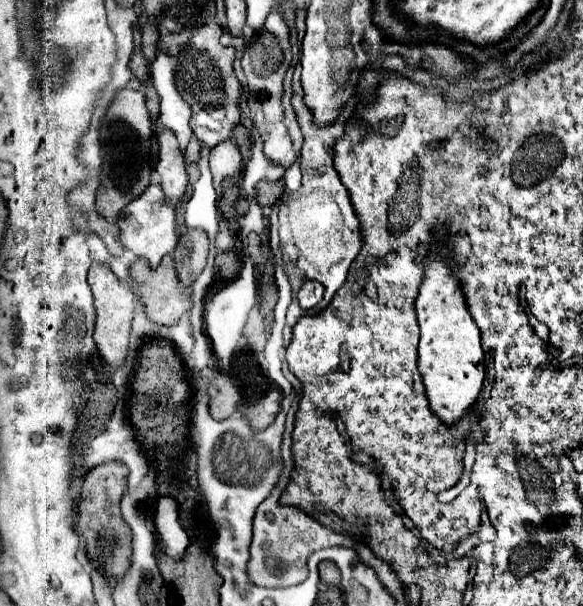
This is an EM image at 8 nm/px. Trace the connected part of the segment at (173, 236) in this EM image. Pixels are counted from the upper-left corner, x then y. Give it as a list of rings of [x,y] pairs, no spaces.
[[[149,185],[137,199],[133,199],[121,213],[117,221],[119,241],[125,249],[135,253],[139,259],[145,259],[149,267],[157,267],[165,255],[171,255],[177,245],[177,221],[175,209],[165,201],[159,185]]]

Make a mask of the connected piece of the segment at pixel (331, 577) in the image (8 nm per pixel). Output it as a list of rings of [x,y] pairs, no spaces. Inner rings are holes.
[[[323,561],[319,565],[319,575],[321,575],[323,585],[339,585],[339,581],[341,581],[341,573],[337,567],[331,565],[331,561]]]

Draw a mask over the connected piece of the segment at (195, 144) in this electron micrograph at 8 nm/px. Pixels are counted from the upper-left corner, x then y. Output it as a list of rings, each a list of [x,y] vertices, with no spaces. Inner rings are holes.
[[[195,137],[189,141],[189,145],[185,149],[185,163],[187,165],[191,165],[191,163],[195,163],[199,159],[199,145],[201,145],[199,139],[195,139]]]

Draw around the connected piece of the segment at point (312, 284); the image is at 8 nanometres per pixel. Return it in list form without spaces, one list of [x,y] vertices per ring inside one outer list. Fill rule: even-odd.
[[[305,281],[299,295],[297,295],[297,299],[299,299],[303,309],[311,309],[323,299],[323,291],[325,289],[323,289],[323,285],[319,281]]]

